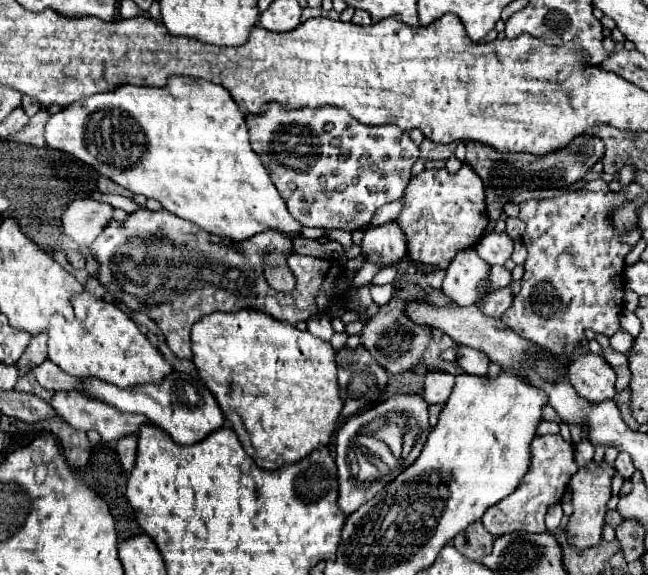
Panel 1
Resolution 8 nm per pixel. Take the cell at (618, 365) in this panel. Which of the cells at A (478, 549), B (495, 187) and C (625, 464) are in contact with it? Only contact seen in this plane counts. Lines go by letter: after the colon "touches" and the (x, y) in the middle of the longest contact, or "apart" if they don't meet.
A: apart
B: apart
C: apart

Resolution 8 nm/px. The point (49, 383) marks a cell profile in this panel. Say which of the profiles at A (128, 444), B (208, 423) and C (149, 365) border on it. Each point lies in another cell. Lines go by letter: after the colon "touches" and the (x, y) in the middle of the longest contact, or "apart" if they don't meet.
A: apart
B: touches (84, 386)
C: touches (63, 370)

